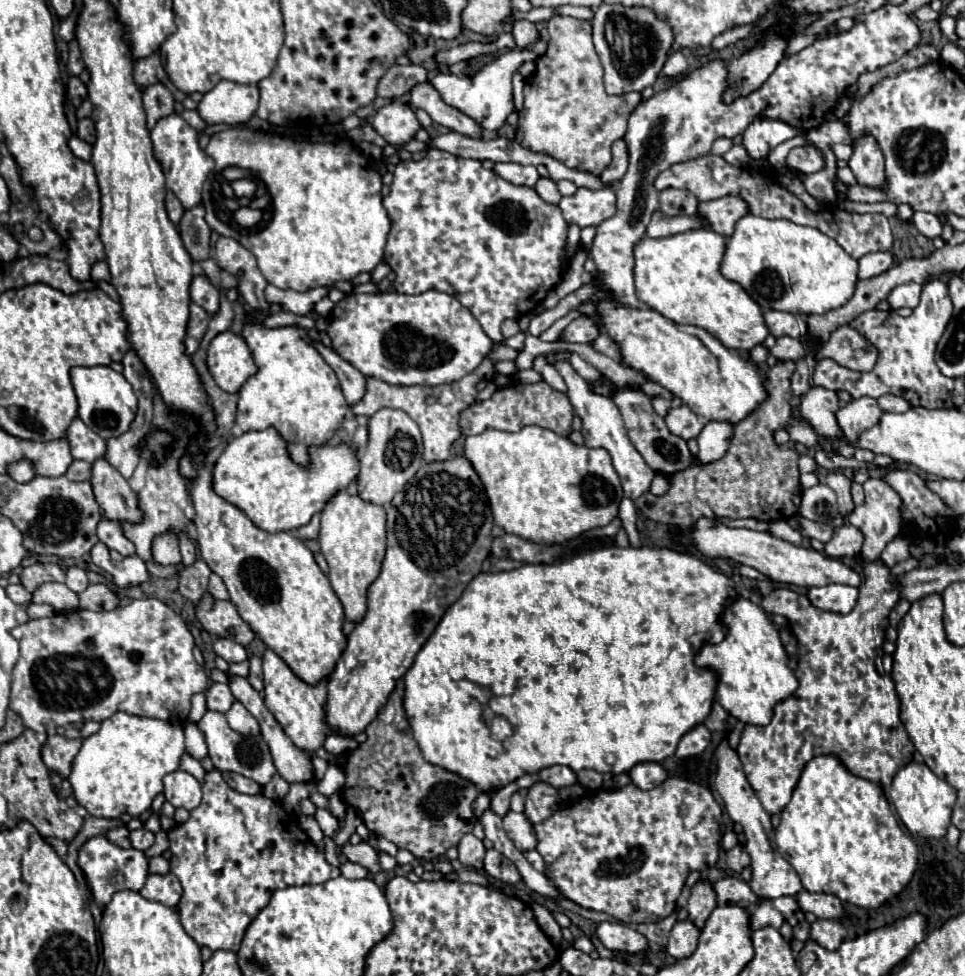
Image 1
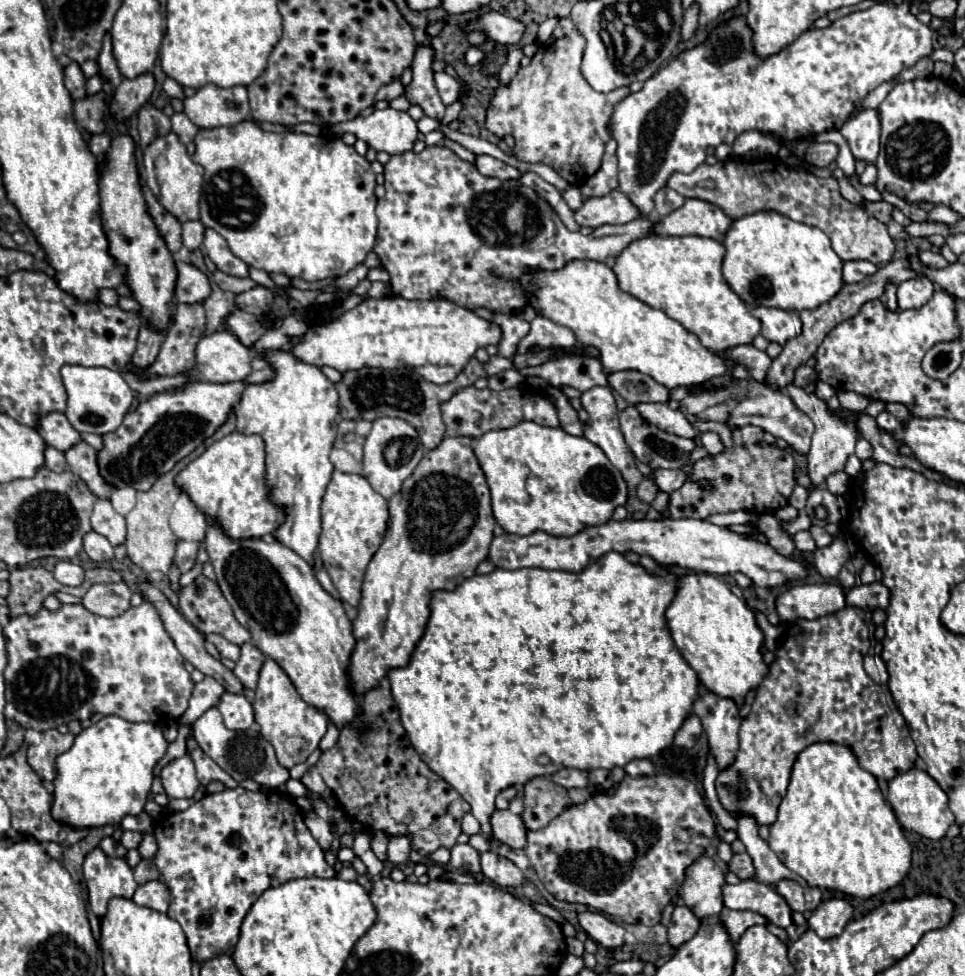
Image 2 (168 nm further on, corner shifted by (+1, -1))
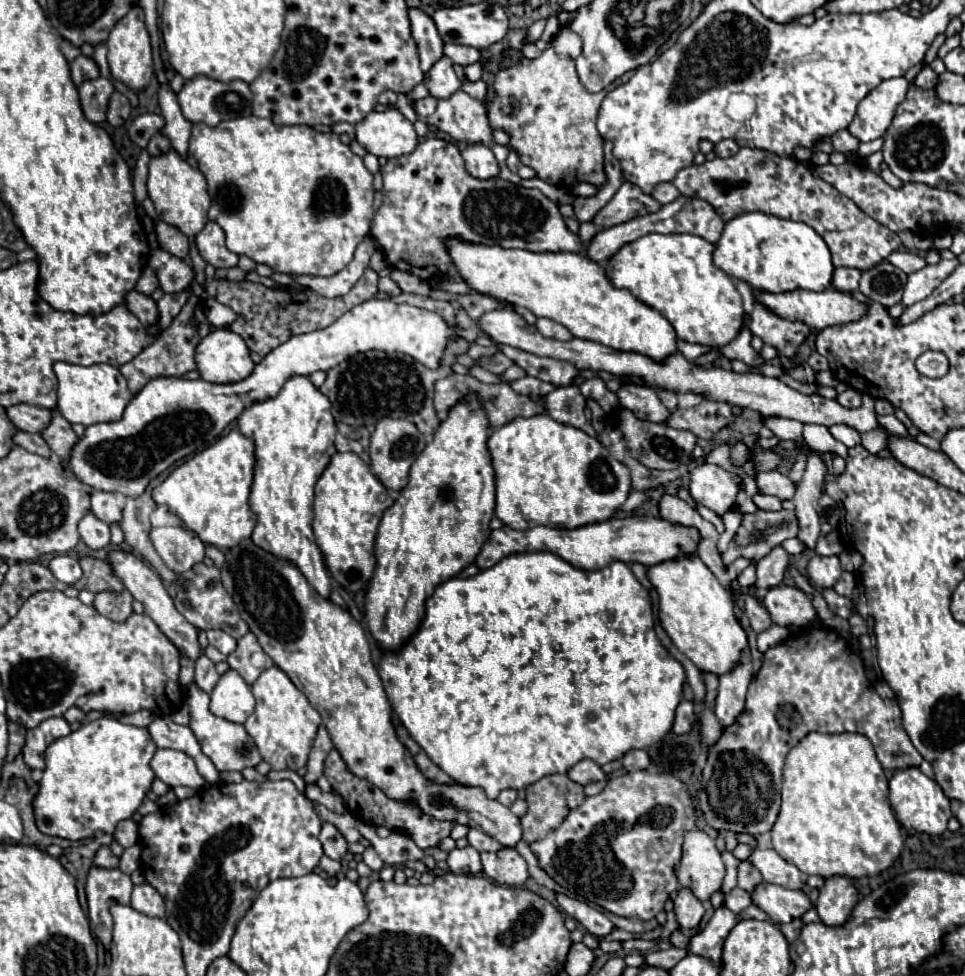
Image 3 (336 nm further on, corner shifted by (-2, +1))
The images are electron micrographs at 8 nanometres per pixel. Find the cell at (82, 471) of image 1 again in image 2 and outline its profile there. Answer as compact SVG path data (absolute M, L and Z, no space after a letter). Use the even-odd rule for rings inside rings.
M48 447L46 449L46 467L56 471L56 473L64 473L66 471L66 459L64 459L64 453L62 451L56 451L54 447Z

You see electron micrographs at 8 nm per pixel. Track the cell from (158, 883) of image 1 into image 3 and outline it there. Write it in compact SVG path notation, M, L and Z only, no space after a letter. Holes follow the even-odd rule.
M137 885L131 893L131 907L139 913L151 915L151 917L165 917L165 905L163 905L163 897L149 885Z

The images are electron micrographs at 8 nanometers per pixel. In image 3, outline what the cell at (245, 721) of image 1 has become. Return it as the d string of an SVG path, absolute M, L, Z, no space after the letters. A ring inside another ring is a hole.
M233 669L219 677L209 697L211 713L233 723L243 723L255 709L255 697L251 693L251 687Z

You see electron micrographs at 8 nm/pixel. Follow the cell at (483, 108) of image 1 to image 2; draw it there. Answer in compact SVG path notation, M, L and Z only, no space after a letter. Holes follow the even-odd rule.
M440 71L440 73L434 73L434 81L436 81L438 93L440 93L444 105L452 105L460 99L460 83L454 77Z

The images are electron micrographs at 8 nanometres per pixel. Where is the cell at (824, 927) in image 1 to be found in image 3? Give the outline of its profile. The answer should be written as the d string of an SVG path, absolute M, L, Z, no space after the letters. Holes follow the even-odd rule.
M833 875L825 881L825 887L819 893L815 909L825 925L843 925L855 903L859 901L859 893L853 881L845 875Z

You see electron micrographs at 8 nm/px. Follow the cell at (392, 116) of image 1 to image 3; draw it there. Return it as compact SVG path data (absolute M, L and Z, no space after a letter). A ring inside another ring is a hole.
M391 107L383 113L369 113L365 121L355 125L355 129L359 145L363 145L367 153L373 153L377 157L393 159L399 155L407 155L419 143L413 123Z

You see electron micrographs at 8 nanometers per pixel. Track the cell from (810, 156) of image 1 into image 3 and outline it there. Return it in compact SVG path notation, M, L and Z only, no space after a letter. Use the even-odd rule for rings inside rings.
M841 129L841 131L837 131L837 133L831 137L831 141L833 141L833 147L835 147L835 151L841 151L841 153L855 151L855 149L859 147L859 143L861 143L857 137L851 137L851 133L849 133L847 129Z

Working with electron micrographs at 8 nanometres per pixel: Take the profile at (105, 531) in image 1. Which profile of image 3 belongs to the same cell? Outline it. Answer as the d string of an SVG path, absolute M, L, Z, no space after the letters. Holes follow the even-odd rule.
M93 491L93 493L91 493L91 505L93 505L93 507L91 507L93 513L95 513L101 521L105 521L107 525L121 519L121 509L119 509L113 493Z

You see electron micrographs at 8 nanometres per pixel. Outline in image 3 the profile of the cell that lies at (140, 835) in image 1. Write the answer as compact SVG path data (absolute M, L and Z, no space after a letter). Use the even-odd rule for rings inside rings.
M127 819L127 821L119 821L115 833L113 833L113 839L121 845L121 847L131 847L137 843L139 835L137 835L137 825L133 819Z

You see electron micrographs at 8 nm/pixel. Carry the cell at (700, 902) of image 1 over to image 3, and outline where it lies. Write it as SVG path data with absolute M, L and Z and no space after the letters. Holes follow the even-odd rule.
M699 829L687 831L683 837L683 857L675 873L681 887L689 887L697 899L709 901L711 893L721 889L725 877L725 865L715 839Z

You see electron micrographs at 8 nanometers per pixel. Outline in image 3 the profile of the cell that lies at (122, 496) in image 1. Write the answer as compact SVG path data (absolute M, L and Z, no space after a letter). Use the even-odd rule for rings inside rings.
M53 411L51 415L51 425L47 425L47 429L43 429L41 437L47 441L49 449L61 457L63 461L69 459L69 453L71 453L71 447L77 443L77 435L75 431L71 429L71 423L67 419L63 419L57 411Z

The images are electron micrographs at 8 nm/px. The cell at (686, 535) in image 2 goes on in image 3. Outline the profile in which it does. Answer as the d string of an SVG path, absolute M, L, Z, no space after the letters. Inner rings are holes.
M611 517L603 523L591 523L577 529L553 529L545 525L537 525L533 529L515 531L507 525L501 529L495 529L483 549L479 551L479 557L475 559L475 565L479 569L489 569L495 563L499 563L503 557L515 555L515 553L531 553L531 551L549 551L565 559L567 563L575 565L577 569L595 571L607 567L611 561L623 561L627 565L641 563L641 565L655 565L667 559L677 559L683 553L695 553L697 551L699 533L693 527L683 527L669 523L665 519L653 519L653 517Z

